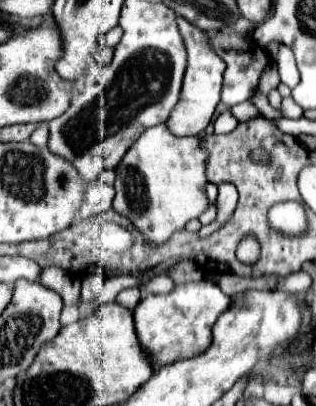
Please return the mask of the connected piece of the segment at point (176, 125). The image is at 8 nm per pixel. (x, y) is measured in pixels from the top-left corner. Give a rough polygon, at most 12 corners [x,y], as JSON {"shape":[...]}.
{"shape":[[176,16],[188,66],[166,126],[204,132],[220,102],[226,64],[210,36]]}

